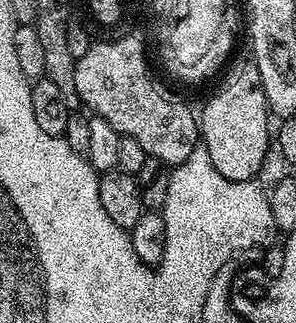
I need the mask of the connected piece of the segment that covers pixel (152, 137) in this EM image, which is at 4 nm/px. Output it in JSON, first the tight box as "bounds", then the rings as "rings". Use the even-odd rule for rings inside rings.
{"bounds":[75,39,200,167],"rings":[[[107,39],[107,41],[96,40],[92,43],[89,51],[85,51],[85,55],[78,57],[75,62],[75,90],[80,102],[84,106],[87,104],[94,116],[105,119],[109,127],[119,132],[120,138],[128,137],[137,140],[148,157],[157,158],[164,166],[174,167],[185,163],[200,144],[199,126],[193,125],[191,117],[187,114],[191,105],[186,100],[182,101],[181,96],[175,93],[167,97],[167,93],[162,93],[155,82],[147,77],[146,65],[143,65],[143,56],[135,41],[116,42]]]}

